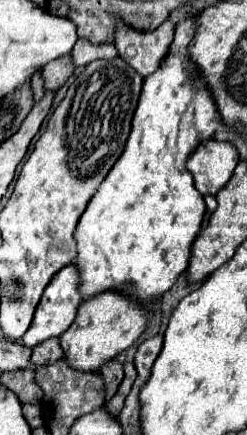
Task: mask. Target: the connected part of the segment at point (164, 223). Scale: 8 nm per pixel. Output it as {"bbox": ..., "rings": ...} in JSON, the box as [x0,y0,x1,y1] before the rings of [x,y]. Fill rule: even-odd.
{"bbox":[22,19,220,347],"rings":[[[190,19],[178,23],[174,41],[160,69],[154,75],[148,75],[144,79],[142,95],[140,95],[140,101],[138,101],[138,107],[132,119],[132,133],[128,137],[124,153],[120,155],[118,163],[114,163],[108,177],[102,181],[102,185],[90,199],[78,223],[78,231],[74,231],[74,241],[76,241],[76,251],[78,251],[74,265],[60,269],[54,275],[54,279],[48,283],[48,287],[44,289],[44,295],[34,313],[34,321],[22,337],[26,347],[36,347],[38,343],[46,339],[60,337],[74,323],[78,305],[98,293],[118,291],[138,303],[158,299],[176,283],[176,279],[188,267],[190,247],[202,227],[200,223],[204,219],[206,205],[204,205],[204,197],[198,193],[198,189],[194,189],[194,179],[184,165],[190,153],[200,145],[200,139],[210,139],[220,123],[216,103],[208,87],[204,85],[204,81],[196,81],[198,77],[194,73],[194,63],[188,57],[186,45],[194,37],[194,29],[196,25]]]}

